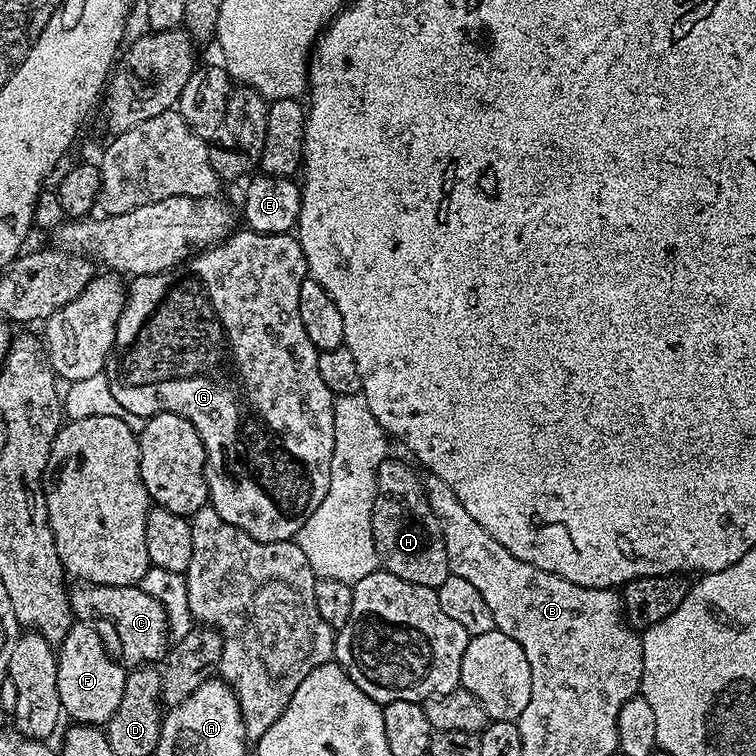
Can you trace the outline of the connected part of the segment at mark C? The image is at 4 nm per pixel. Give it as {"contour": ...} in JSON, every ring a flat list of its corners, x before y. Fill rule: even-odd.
{"contour":[[80,582,71,589,70,595,73,617,84,618,87,617,84,616,87,612,93,612,94,615,105,616,110,623,116,624,116,636,120,639,121,653,119,652,119,655,129,665,152,666,167,657,170,651,168,615,157,600,150,598,150,594,146,594,144,588,134,584,102,586,101,584,91,585]]}

